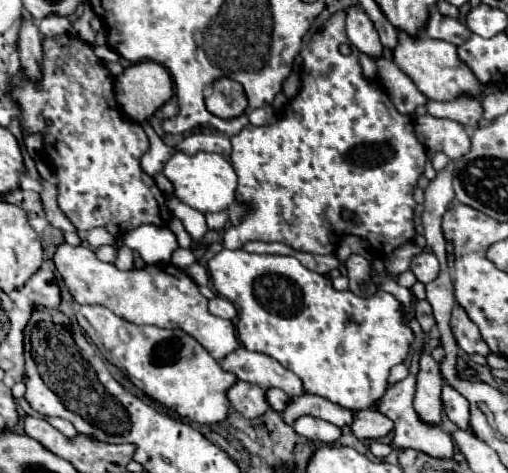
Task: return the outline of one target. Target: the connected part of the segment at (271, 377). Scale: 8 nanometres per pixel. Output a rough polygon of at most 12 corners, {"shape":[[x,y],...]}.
{"shape":[[242,345],[220,365],[240,381],[306,393],[298,375]]}

